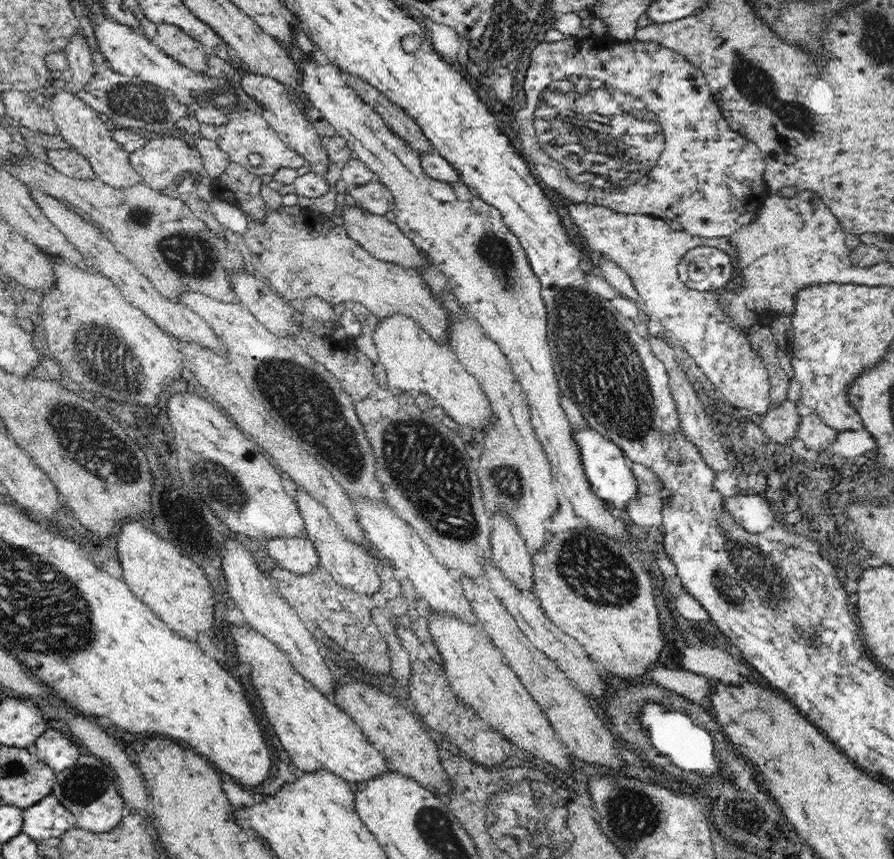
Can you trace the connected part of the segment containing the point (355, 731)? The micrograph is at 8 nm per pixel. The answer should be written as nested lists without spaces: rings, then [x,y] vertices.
[[[242,625],[238,630],[230,626],[238,642],[236,652],[240,660],[252,666],[252,684],[260,696],[268,721],[290,754],[298,774],[315,775],[329,772],[354,788],[366,788],[364,784],[388,778],[392,770],[388,761],[368,741],[358,725],[334,702],[320,694],[305,678],[291,666],[289,660],[271,642]]]

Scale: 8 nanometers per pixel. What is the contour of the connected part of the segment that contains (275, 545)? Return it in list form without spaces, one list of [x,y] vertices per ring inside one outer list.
[[[276,538],[265,543],[270,564],[296,576],[312,576],[322,569],[316,545],[307,538]]]

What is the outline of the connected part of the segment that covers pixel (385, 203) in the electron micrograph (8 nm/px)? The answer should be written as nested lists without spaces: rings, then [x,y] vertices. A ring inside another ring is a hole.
[[[372,180],[363,185],[356,185],[350,192],[352,198],[367,211],[384,215],[394,209],[394,198],[391,190],[378,180]]]

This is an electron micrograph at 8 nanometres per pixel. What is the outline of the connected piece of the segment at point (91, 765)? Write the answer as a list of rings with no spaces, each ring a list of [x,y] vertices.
[[[82,756],[70,767],[56,773],[58,780],[51,793],[75,816],[76,825],[90,832],[108,832],[122,820],[123,796],[119,792],[118,776],[104,760]]]

